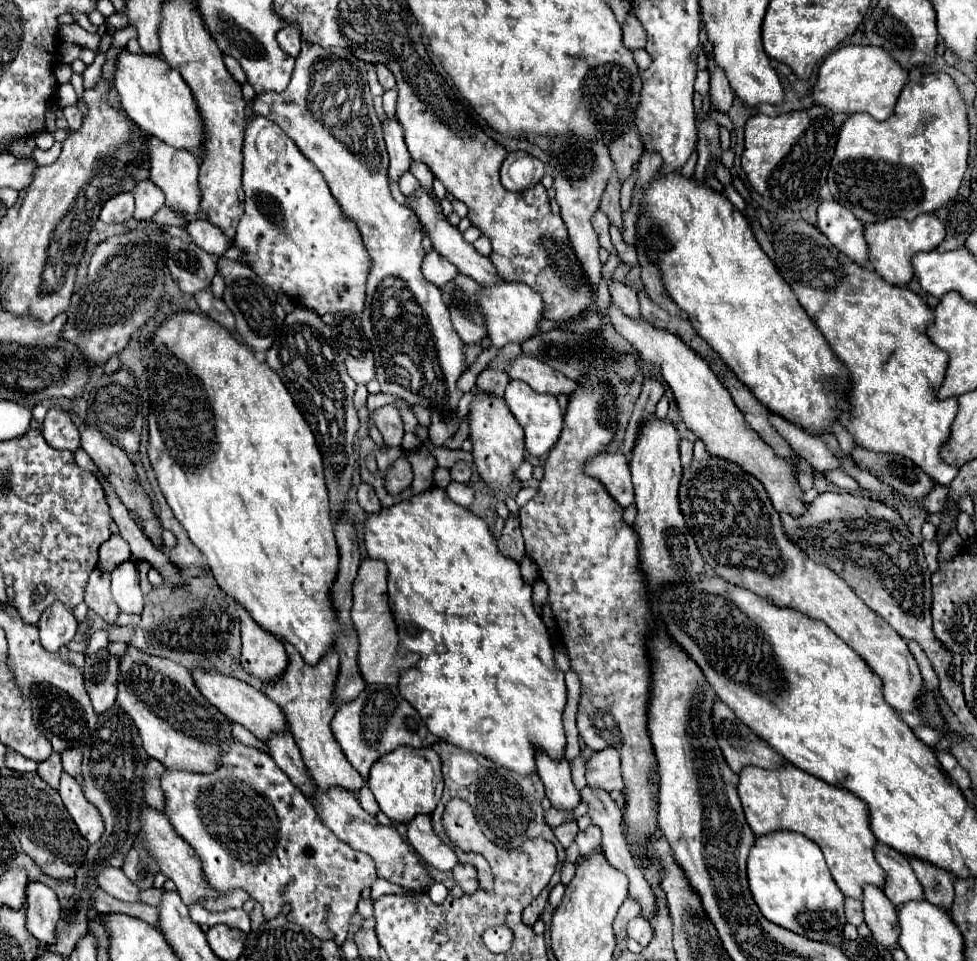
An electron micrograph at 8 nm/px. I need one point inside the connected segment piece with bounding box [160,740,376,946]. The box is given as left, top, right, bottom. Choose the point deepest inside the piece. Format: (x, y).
(244, 821)

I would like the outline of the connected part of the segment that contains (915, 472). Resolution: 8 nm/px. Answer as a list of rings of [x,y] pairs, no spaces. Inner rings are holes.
[[[854,446],[850,458],[864,470],[870,470],[880,482],[892,486],[904,496],[922,496],[930,492],[932,480],[914,462],[884,452],[872,452],[862,446]]]

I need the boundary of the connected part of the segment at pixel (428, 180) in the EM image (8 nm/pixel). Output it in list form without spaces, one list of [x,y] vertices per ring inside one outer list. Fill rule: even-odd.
[[[412,160],[409,170],[418,179],[421,186],[424,186],[424,188],[432,192],[432,195],[436,200],[436,204],[438,204],[438,208],[440,208],[440,214],[443,214],[442,208],[440,207],[440,202],[433,191],[434,176],[432,175],[428,167],[422,162]]]

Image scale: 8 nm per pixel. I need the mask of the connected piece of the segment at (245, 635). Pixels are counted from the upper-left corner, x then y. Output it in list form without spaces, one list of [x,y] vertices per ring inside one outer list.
[[[238,604],[238,618],[242,626],[242,666],[246,672],[258,676],[262,682],[276,678],[286,668],[286,650],[282,642],[264,630],[254,618]]]

